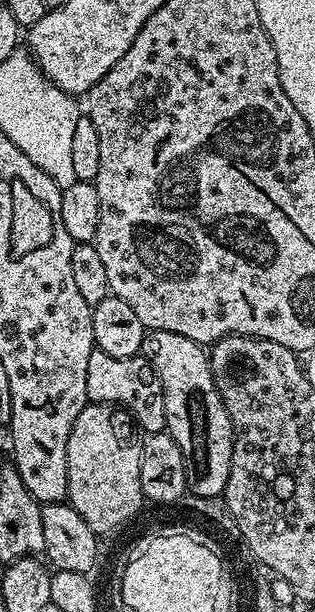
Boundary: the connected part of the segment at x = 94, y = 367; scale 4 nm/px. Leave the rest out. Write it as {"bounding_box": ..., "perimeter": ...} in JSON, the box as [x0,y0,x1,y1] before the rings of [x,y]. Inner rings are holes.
{"bounding_box":[87,349,167,434],"perimeter":[[[94,349],[87,360],[87,392],[89,402],[108,402],[122,406],[133,415],[138,427],[149,434],[160,434],[166,429],[167,408],[163,404],[163,384],[153,365],[144,356],[120,358]]]}

